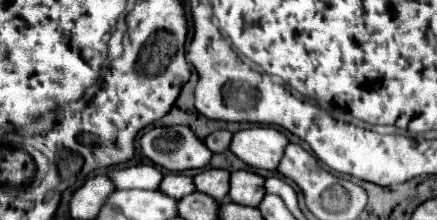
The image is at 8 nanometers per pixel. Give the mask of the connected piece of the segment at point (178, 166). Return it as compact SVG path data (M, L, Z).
M185 126L149 130L141 138L141 150L153 164L173 172L205 168L213 156L205 142Z

